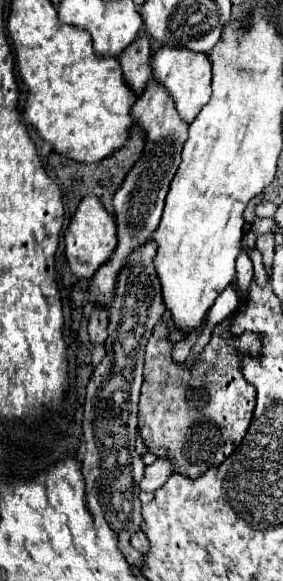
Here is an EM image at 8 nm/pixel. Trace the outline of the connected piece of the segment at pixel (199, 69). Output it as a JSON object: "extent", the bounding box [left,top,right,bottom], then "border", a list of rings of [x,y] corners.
{"extent":[152,47,212,123],"border":[[[160,47],[152,59],[152,75],[172,93],[172,97],[176,99],[176,109],[186,123],[194,121],[194,117],[200,113],[200,109],[208,103],[208,99],[212,95],[212,87],[210,87],[212,65],[210,65],[206,53],[194,53],[190,49]]]}

